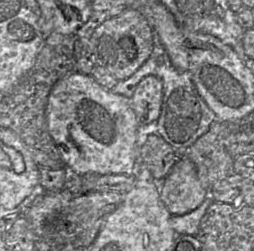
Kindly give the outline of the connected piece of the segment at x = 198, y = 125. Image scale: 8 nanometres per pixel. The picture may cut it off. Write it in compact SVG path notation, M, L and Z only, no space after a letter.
M154 32L153 49L149 58L130 77L117 81L111 91L130 99L133 96L136 85L147 75L154 75L161 79L163 83L163 99L161 112L157 120L156 133L171 144L178 154L183 154L187 148L192 146L199 137L209 130L217 117L199 95L189 75L182 73L172 65L165 48Z

